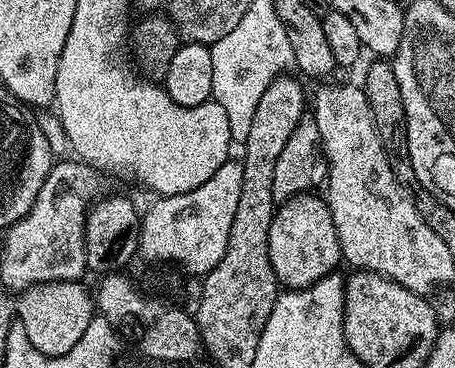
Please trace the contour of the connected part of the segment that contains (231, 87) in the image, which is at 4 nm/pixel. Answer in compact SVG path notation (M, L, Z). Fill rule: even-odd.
M255 18L255 22L265 24L261 32L255 28L245 28L245 20L239 20L239 24L227 32L222 40L217 40L210 45L211 72L212 72L212 99L227 113L229 124L229 137L237 144L243 144L249 132L251 123L258 108L259 99L266 92L267 88L279 75L284 73L286 67L292 67L294 53L291 52L291 42L287 37L287 30L279 18ZM251 38L251 46L245 46L245 40ZM245 54L245 62L241 56Z

